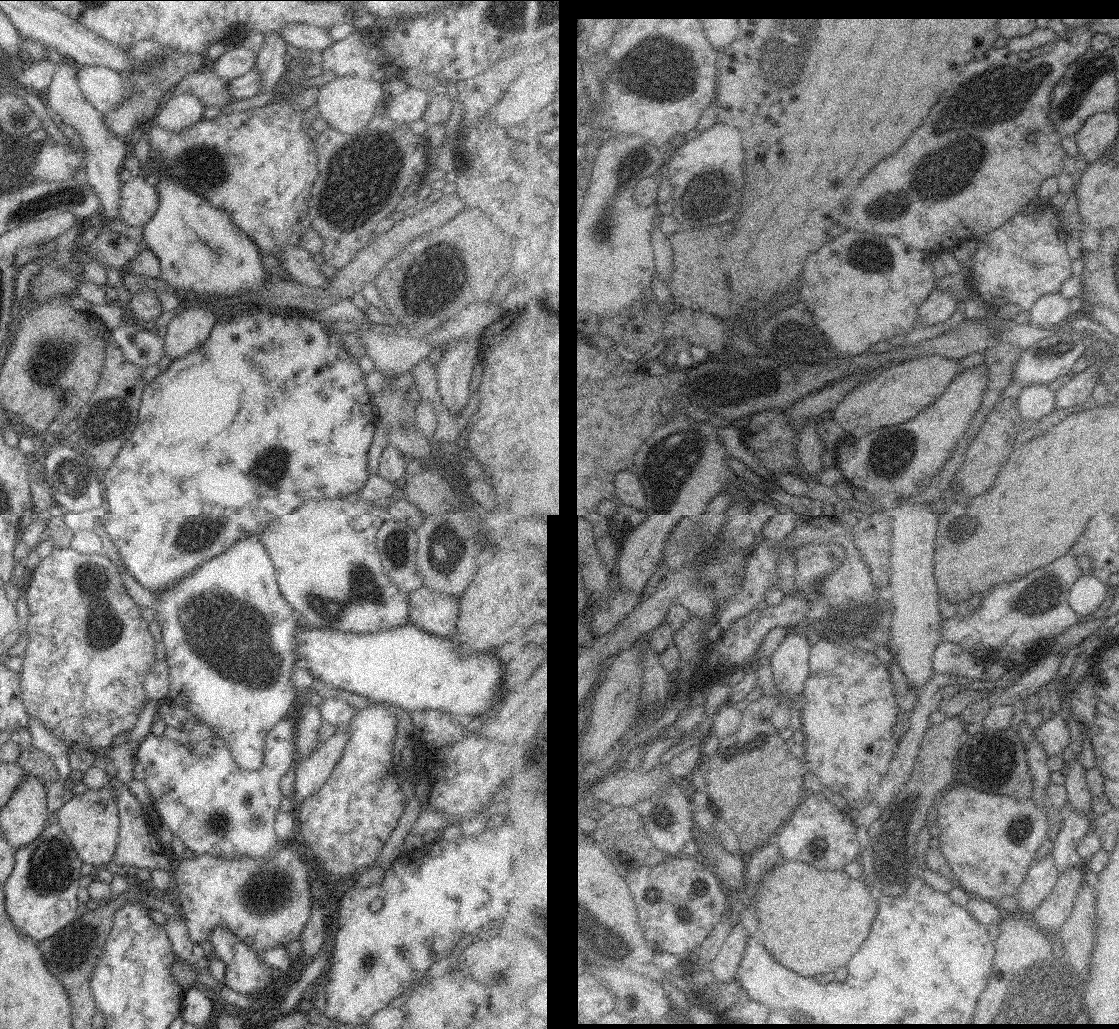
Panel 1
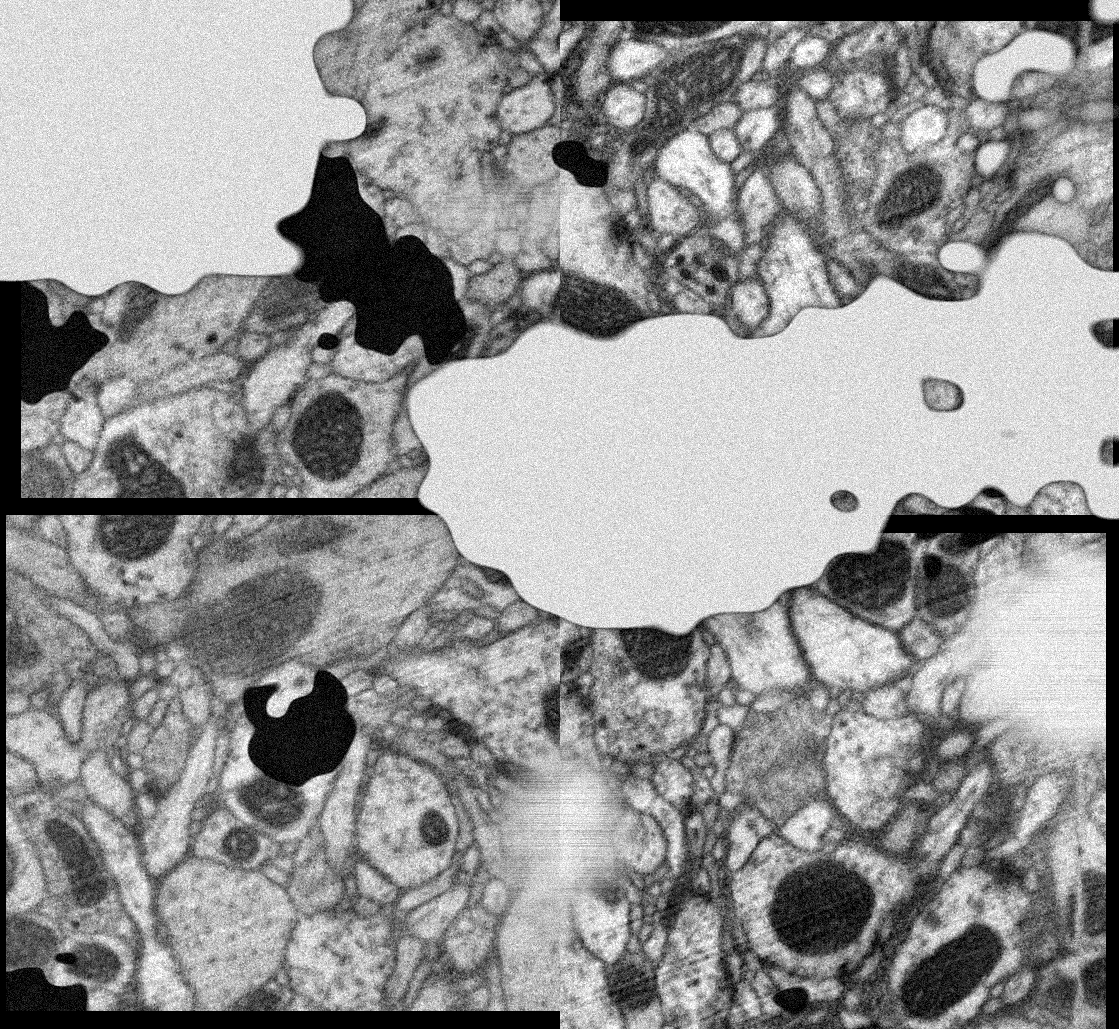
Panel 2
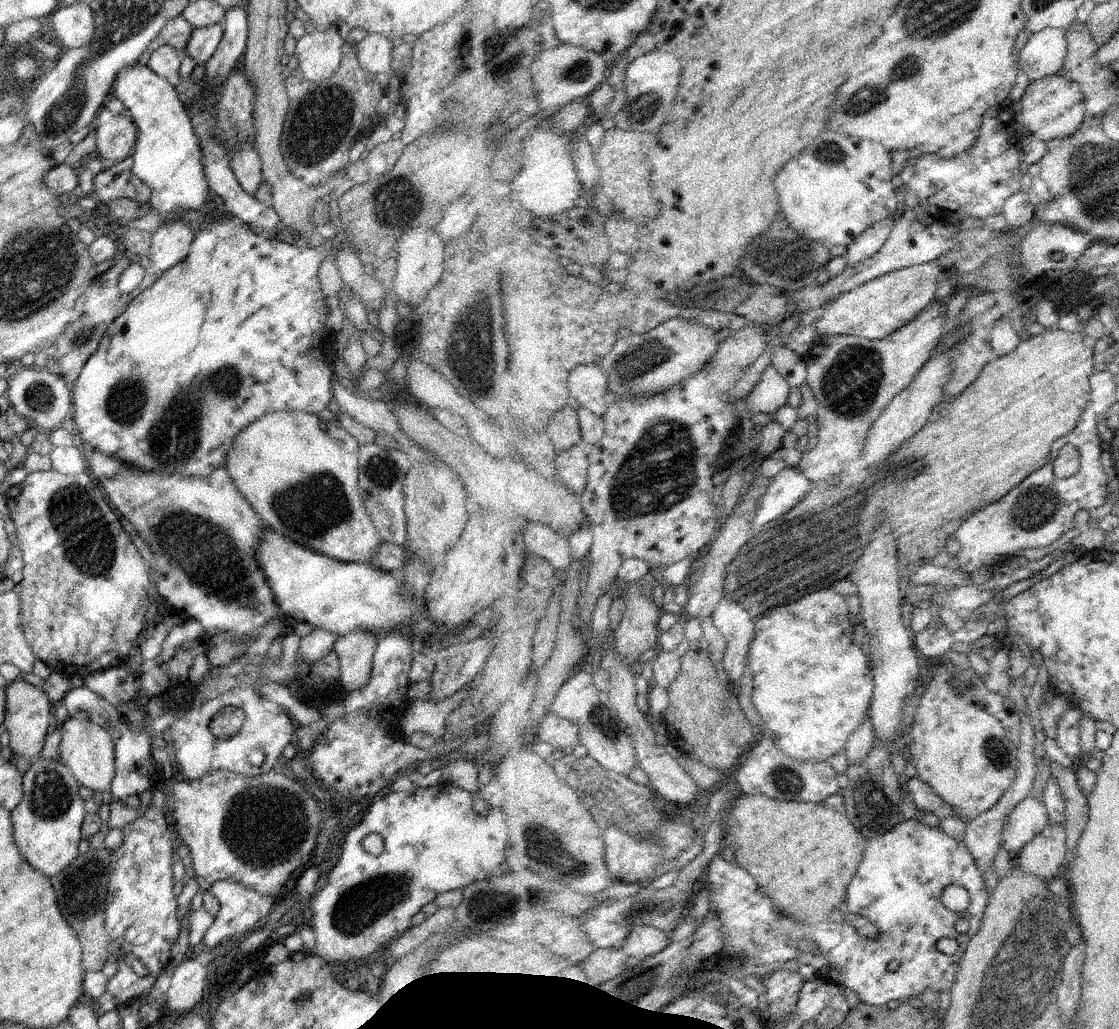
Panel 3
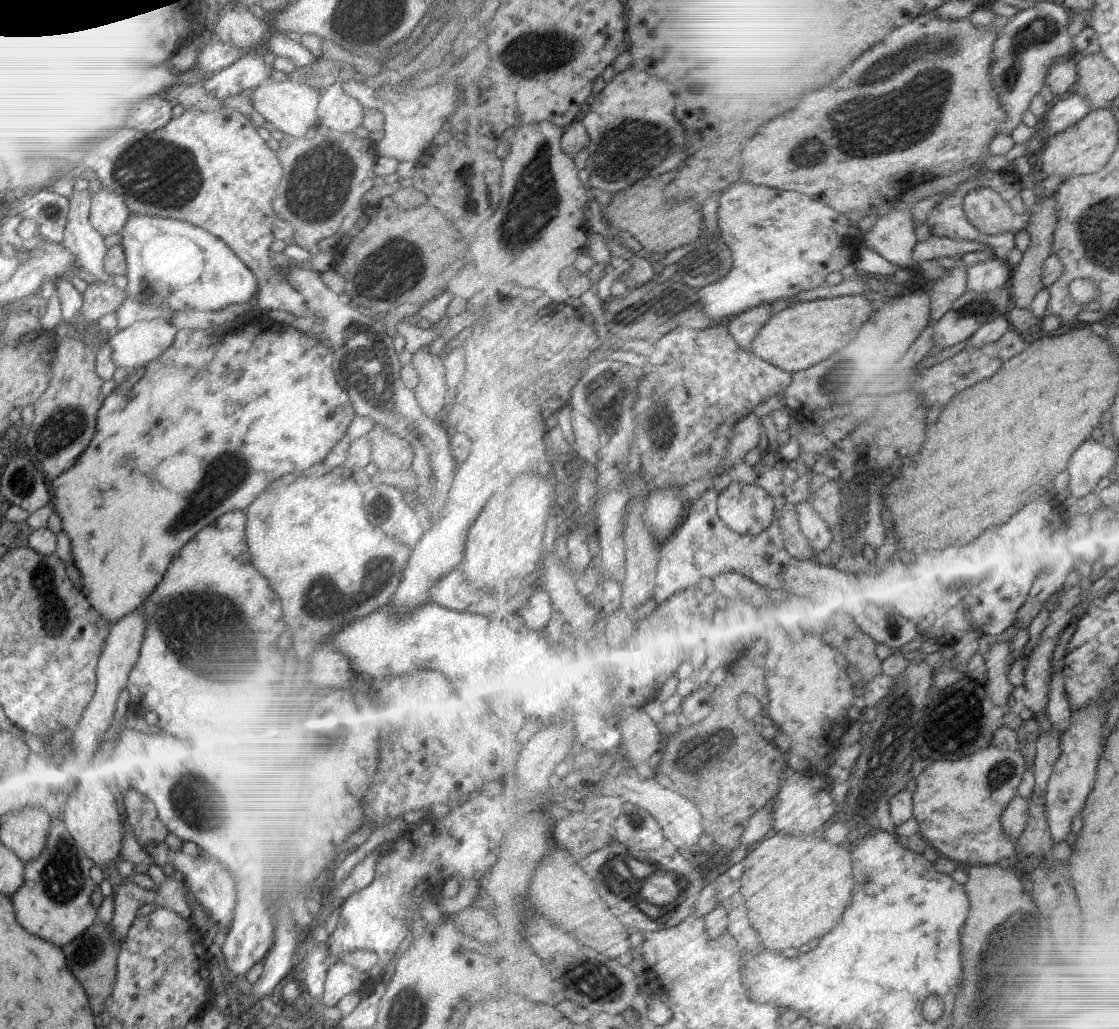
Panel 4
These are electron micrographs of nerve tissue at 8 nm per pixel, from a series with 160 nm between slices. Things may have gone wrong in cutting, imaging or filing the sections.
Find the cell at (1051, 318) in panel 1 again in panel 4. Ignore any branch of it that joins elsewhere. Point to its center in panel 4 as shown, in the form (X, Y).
(987, 277)

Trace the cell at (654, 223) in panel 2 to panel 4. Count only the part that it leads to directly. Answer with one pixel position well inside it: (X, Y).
(108, 215)

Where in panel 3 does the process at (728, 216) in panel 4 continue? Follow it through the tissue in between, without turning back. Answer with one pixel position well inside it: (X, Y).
(844, 183)

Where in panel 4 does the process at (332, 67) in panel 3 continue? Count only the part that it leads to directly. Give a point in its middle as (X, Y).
(290, 106)

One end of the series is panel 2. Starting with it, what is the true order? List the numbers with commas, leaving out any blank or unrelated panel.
2, 3, 1, 4

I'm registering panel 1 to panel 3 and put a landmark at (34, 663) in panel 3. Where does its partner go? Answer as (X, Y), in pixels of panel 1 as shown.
(34, 739)

